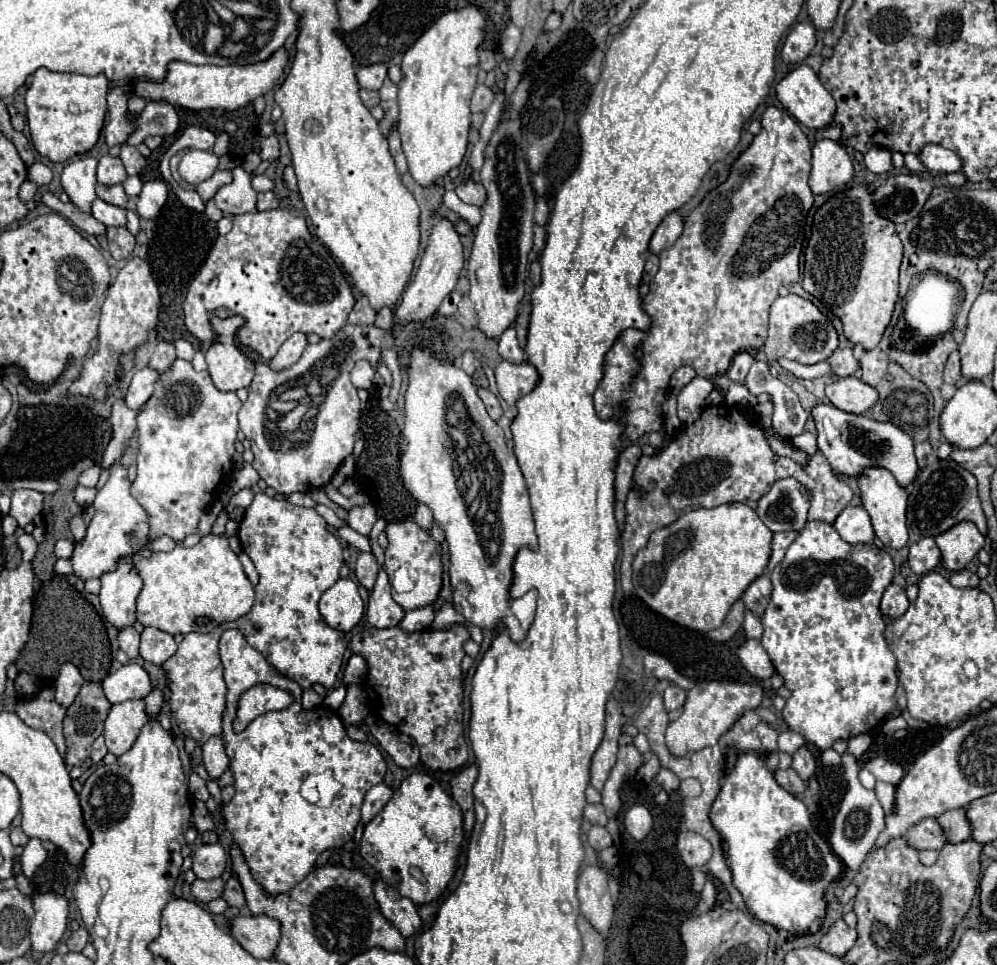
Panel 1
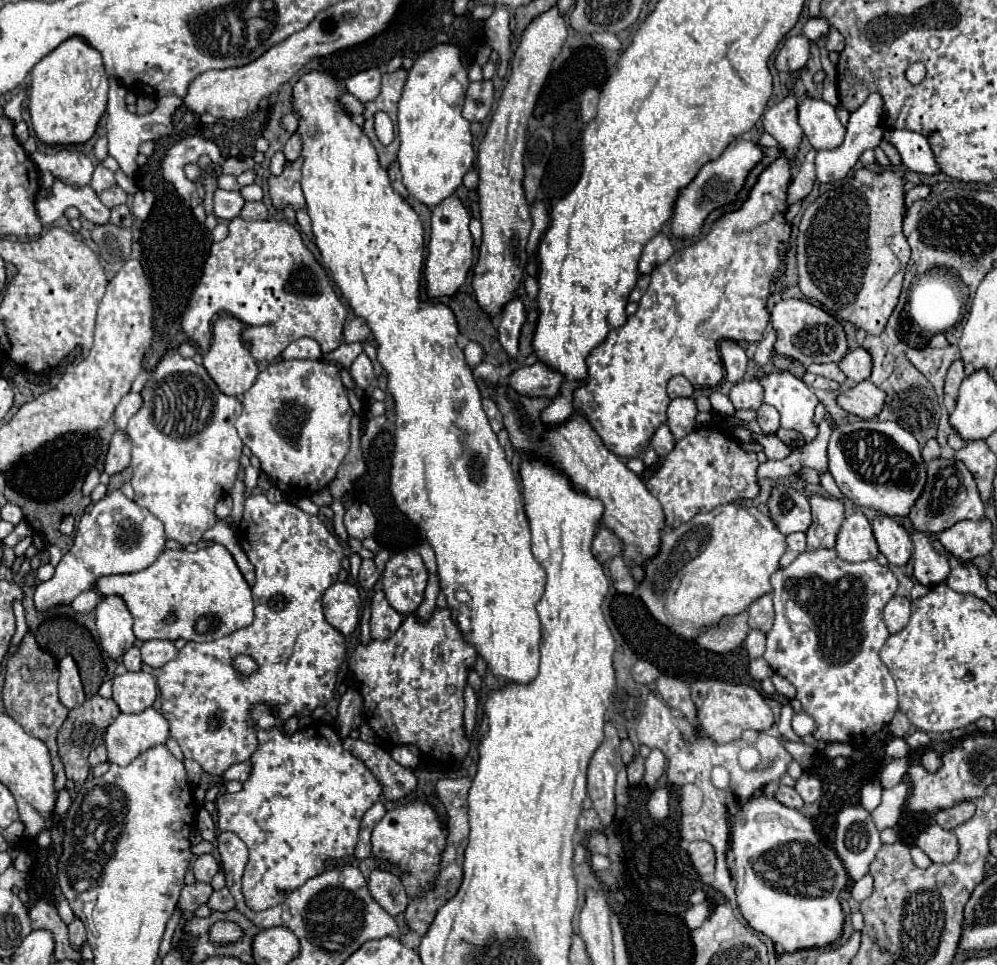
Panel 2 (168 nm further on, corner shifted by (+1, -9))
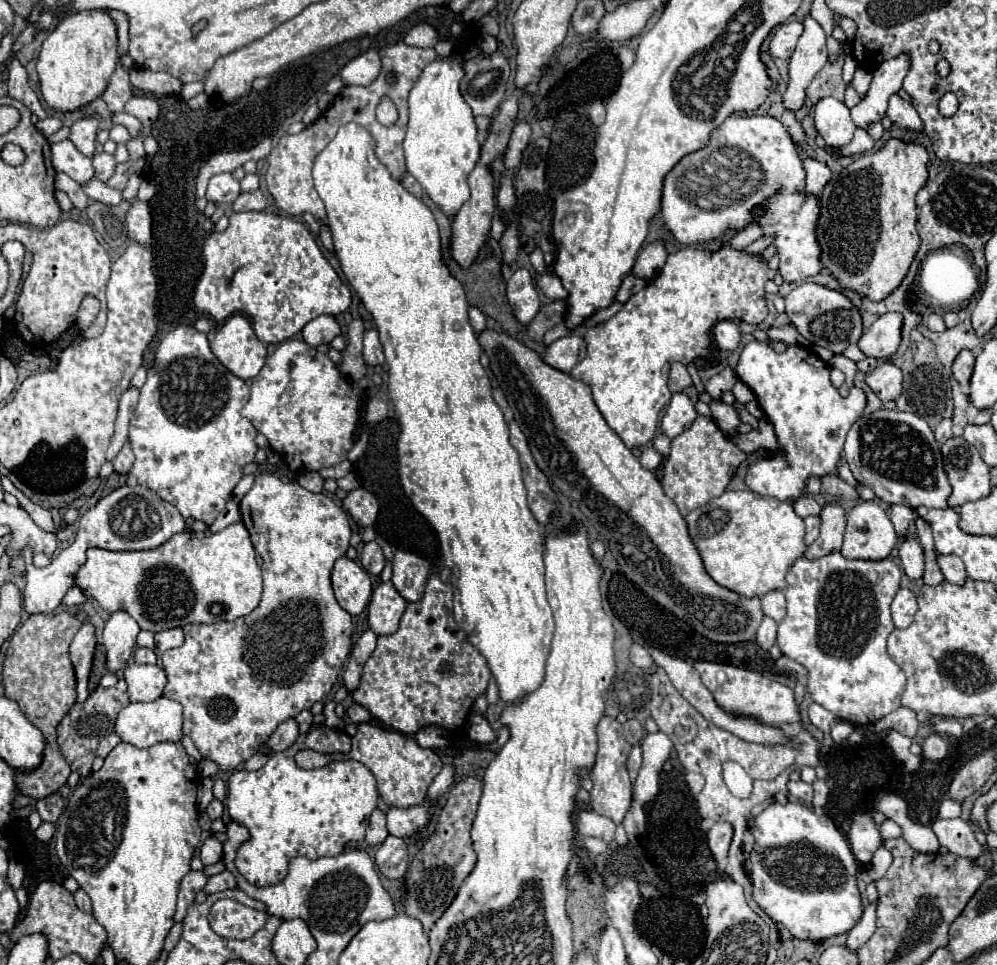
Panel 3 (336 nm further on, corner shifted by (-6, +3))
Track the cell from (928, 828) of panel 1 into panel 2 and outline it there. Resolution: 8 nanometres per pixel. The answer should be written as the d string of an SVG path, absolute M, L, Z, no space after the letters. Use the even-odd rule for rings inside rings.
M933 824L927 830L923 830L915 844L933 860L939 864L947 864L957 856L957 838L955 832L951 830L943 830L941 826Z

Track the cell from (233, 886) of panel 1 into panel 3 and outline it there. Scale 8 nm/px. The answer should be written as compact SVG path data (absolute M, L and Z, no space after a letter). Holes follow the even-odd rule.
M228 870L210 876L208 878L208 884L204 886L204 892L206 894L214 894L214 892L222 892L226 888L236 888L236 880L234 880L232 872L228 872Z

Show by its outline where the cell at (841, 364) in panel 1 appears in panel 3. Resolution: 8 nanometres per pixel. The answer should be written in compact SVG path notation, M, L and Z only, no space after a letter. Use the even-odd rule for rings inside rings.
M886 312L862 334L858 346L866 356L890 358L902 342L902 314Z

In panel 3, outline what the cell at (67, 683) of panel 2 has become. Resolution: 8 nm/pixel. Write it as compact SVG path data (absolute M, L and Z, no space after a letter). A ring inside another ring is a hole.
M86 622L74 636L70 644L70 658L76 668L76 680L78 680L78 702L82 704L88 698L88 674L92 668L96 650L96 628L94 624Z

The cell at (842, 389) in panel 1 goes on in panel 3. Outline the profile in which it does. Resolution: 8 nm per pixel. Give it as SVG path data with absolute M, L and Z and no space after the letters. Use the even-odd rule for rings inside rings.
M882 362L876 370L866 374L866 384L882 402L896 400L902 392L902 370L892 362Z

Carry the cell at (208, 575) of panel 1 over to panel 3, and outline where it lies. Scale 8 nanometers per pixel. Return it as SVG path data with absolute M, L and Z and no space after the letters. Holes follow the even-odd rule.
M242 522L230 524L222 532L206 534L202 540L194 538L190 532L174 534L166 544L152 548L152 550L102 550L102 548L88 548L86 562L82 564L80 572L74 578L74 584L80 586L80 590L86 596L92 596L102 610L108 614L112 612L128 612L140 626L140 630L150 632L162 632L176 626L186 624L210 624L220 620L236 620L240 616L250 614L262 594L262 572L256 564L256 552L252 546L252 540L248 536L248 530Z

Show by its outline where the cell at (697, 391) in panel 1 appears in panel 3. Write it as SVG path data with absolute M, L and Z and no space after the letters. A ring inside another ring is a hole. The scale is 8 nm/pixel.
M676 392L670 404L666 406L666 412L662 418L662 432L668 438L676 438L680 432L684 432L692 424L696 416L698 414L694 410L694 402L686 394Z

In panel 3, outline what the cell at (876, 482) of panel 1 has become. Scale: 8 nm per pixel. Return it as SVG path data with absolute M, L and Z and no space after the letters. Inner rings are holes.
M900 538L900 560L906 576L914 582L924 574L924 554L922 546L914 538Z

